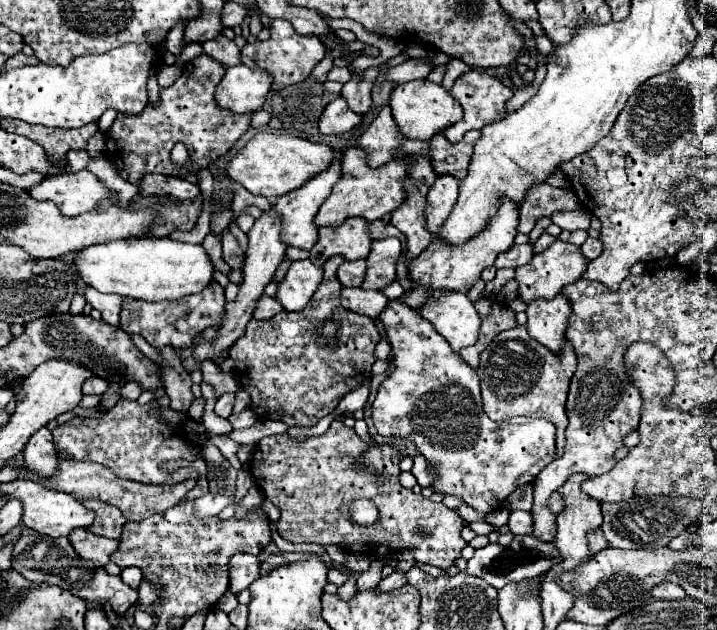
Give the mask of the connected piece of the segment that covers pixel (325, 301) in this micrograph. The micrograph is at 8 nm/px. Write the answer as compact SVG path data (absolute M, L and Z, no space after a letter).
M332 257L328 259L328 263L324 263L322 267L324 279L314 297L310 299L310 303L302 311L296 313L282 311L268 321L252 319L246 327L246 335L240 337L240 341L236 341L236 345L230 347L228 357L234 361L234 375L240 387L250 393L250 407L260 421L272 419L282 421L286 425L312 427L322 417L332 413L346 393L370 381L372 365L376 361L374 347L380 341L380 333L372 319L346 311L340 305L342 285L336 277L336 269L342 263L344 263L342 257Z

